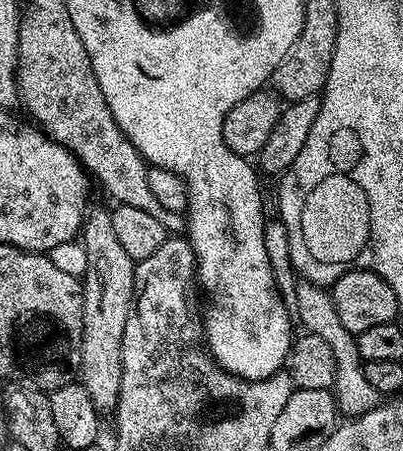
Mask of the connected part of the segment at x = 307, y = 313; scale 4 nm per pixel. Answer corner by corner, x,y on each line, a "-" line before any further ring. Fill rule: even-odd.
299,281
292,310
297,321
298,318
302,321
301,329
305,333
320,336
320,340
325,340
328,348
332,348
334,367
336,368
332,393
338,404
339,415
363,414
379,405
380,396
376,392
376,388
372,388
372,384
368,384
368,380
364,380
363,361
358,351
357,337
352,332
348,332
348,328
344,328
344,324
340,324
340,316
336,316
333,293
327,287
318,286
314,282

